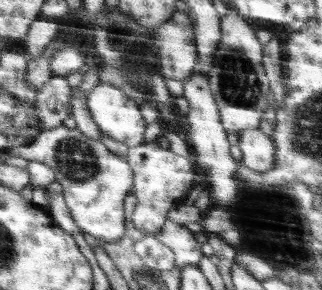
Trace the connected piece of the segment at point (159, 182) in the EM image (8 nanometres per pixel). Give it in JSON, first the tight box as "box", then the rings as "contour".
{"box":[126,141,197,235],"contour":[[[152,141],[129,148],[126,157],[135,169],[135,191],[132,192],[136,197],[136,208],[132,214],[135,228],[145,235],[156,235],[162,230],[171,206],[180,205],[182,195],[197,188],[196,163],[192,164],[187,156],[172,152],[170,147],[164,148]]]}

